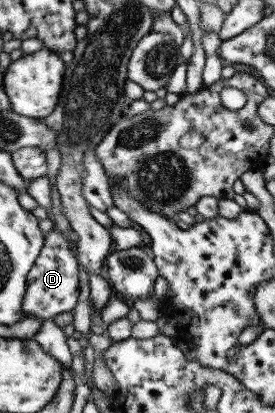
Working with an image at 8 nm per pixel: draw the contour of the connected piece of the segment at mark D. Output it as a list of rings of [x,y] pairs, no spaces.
[[[52,229],[44,236],[44,247],[40,250],[26,280],[26,294],[22,302],[24,316],[42,320],[52,319],[62,312],[73,311],[79,295],[79,264],[76,250],[70,249],[68,241],[59,230]]]

